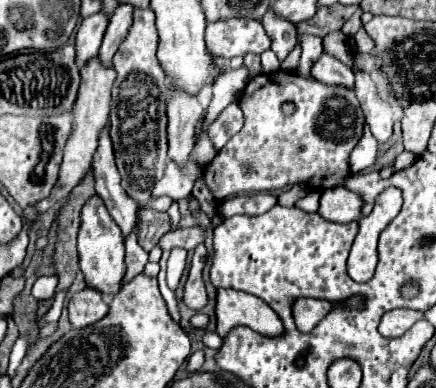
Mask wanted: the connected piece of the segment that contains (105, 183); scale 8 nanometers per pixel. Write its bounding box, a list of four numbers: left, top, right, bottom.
[92,132,136,236]

